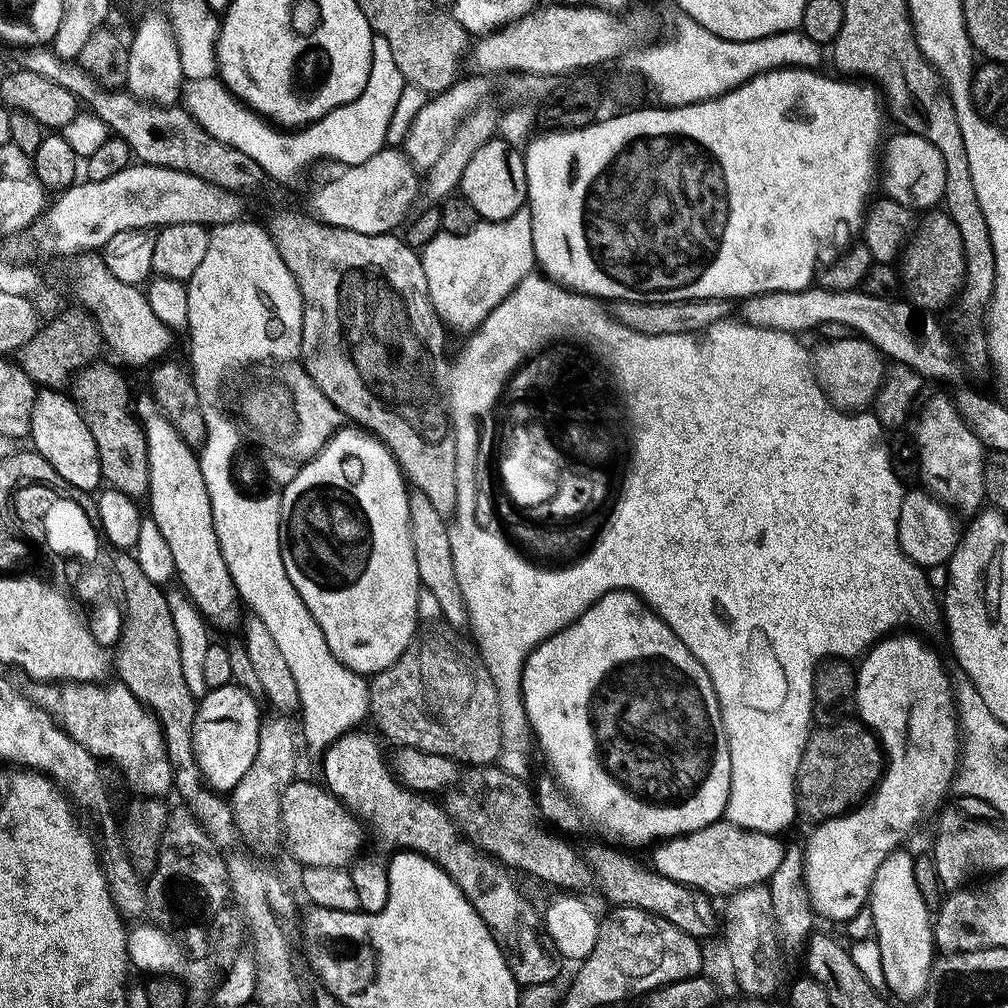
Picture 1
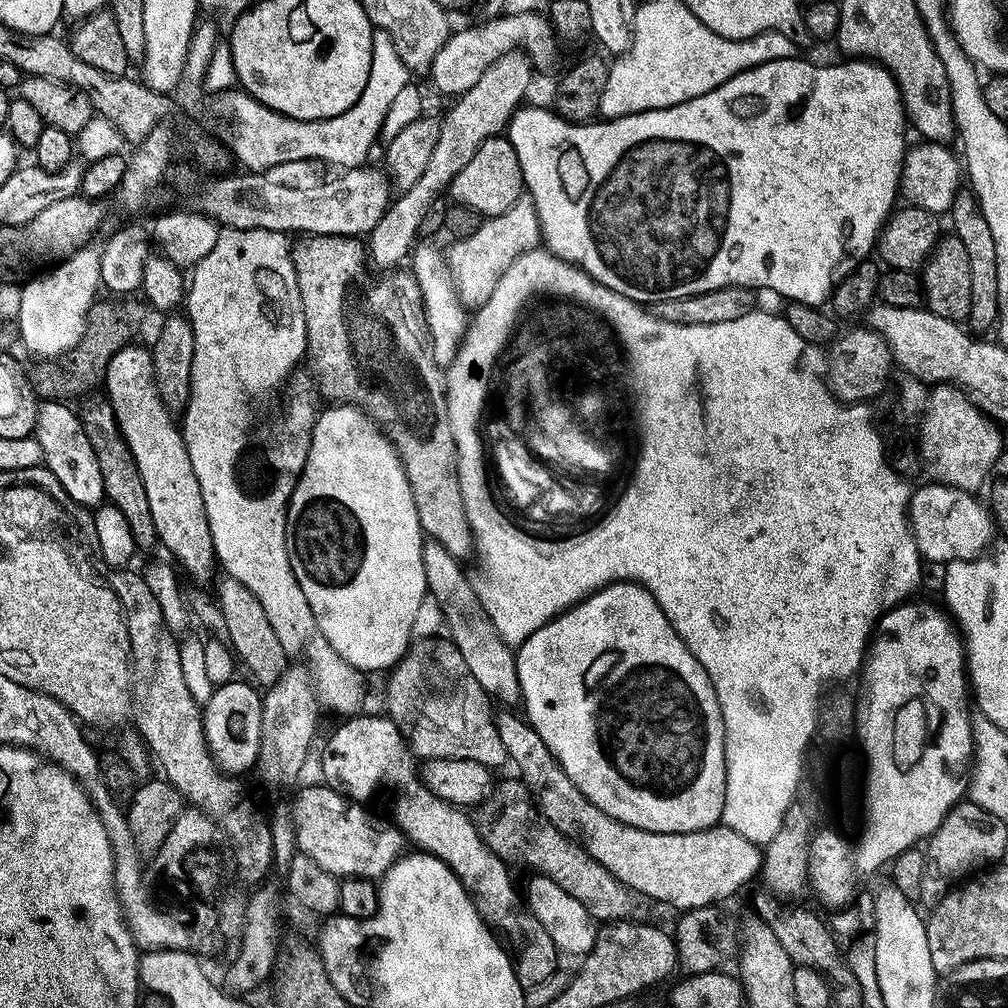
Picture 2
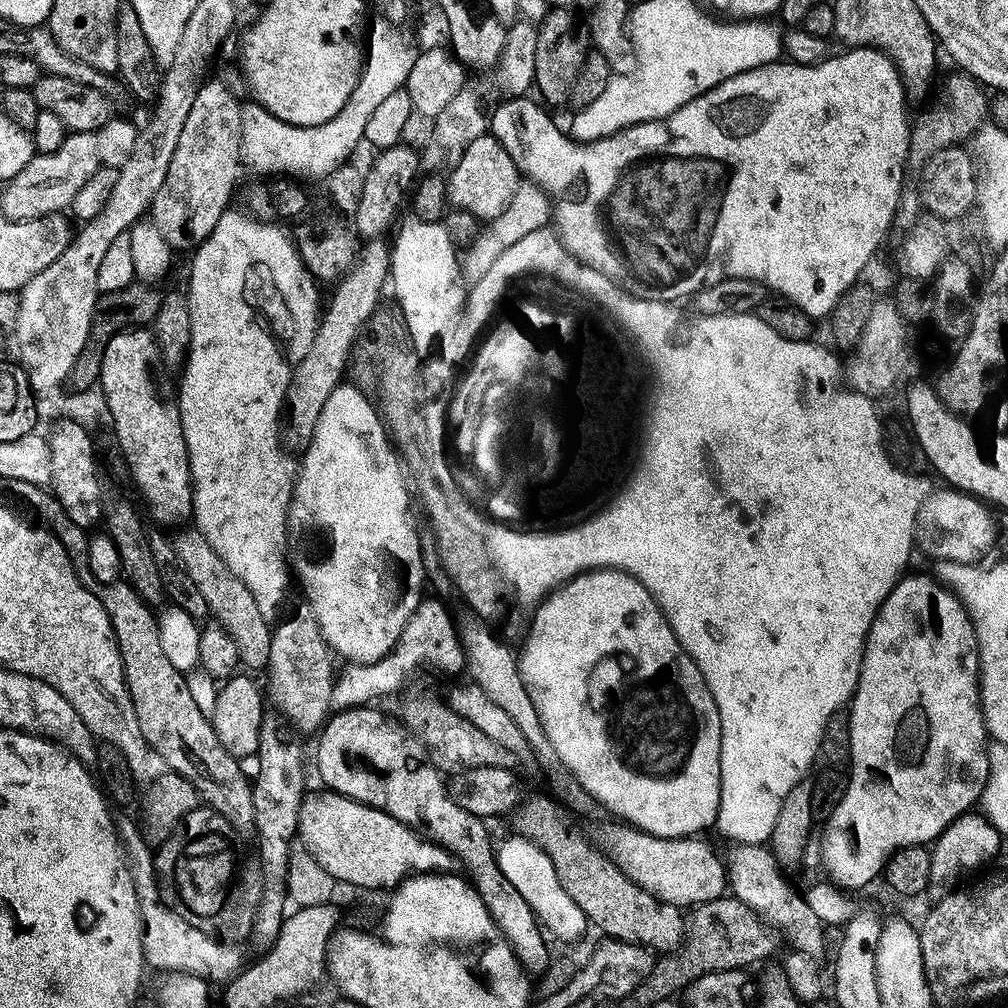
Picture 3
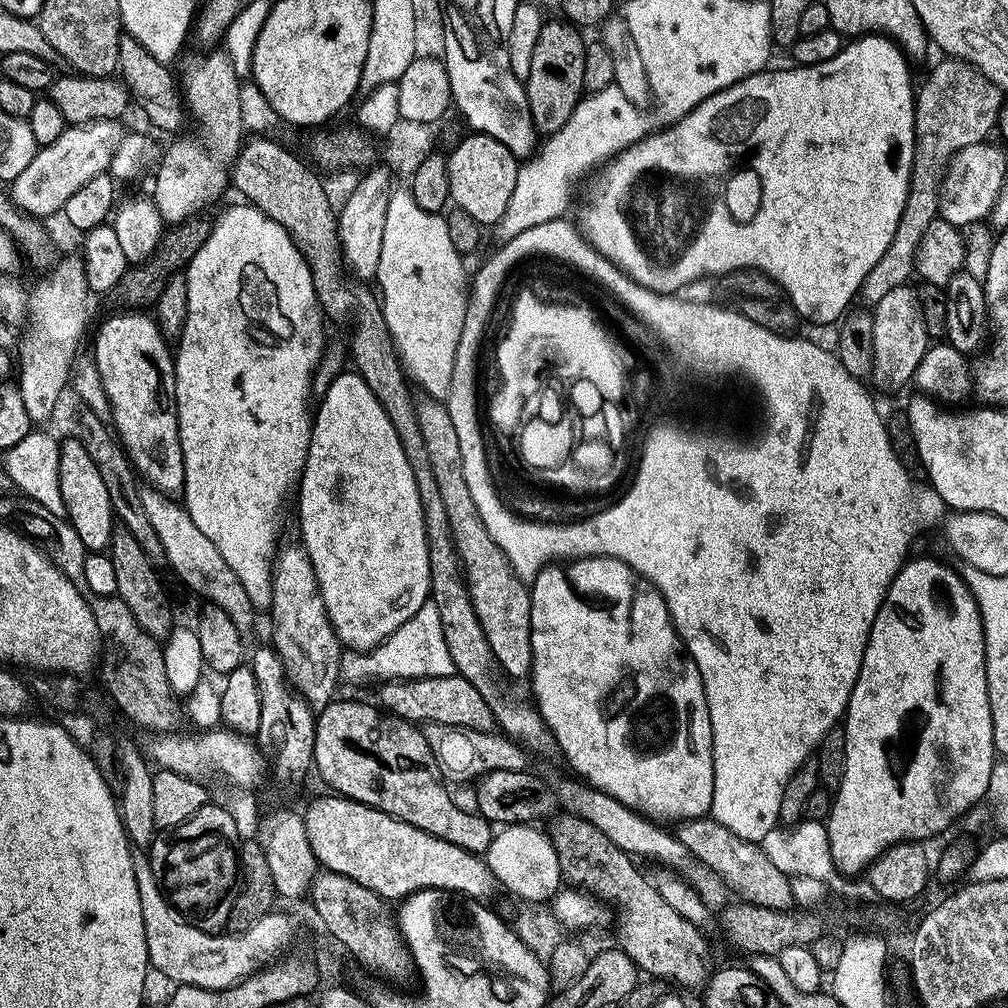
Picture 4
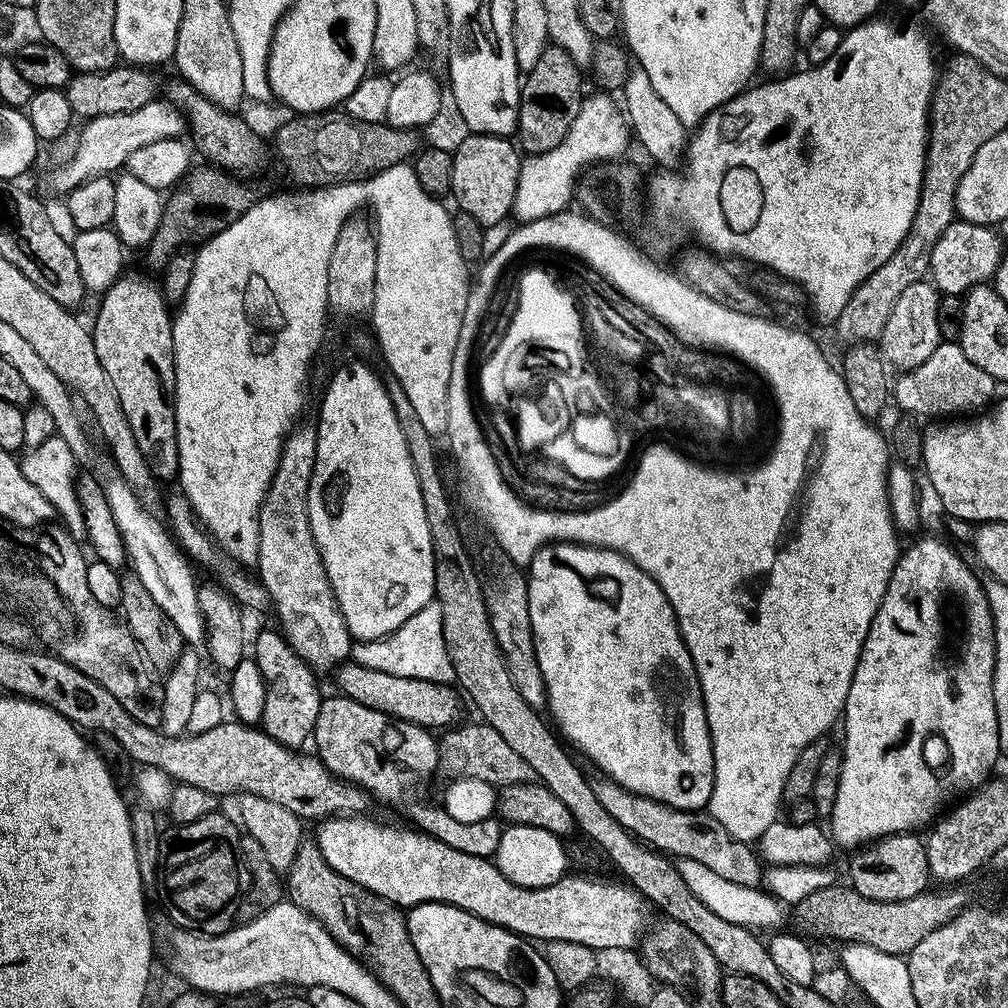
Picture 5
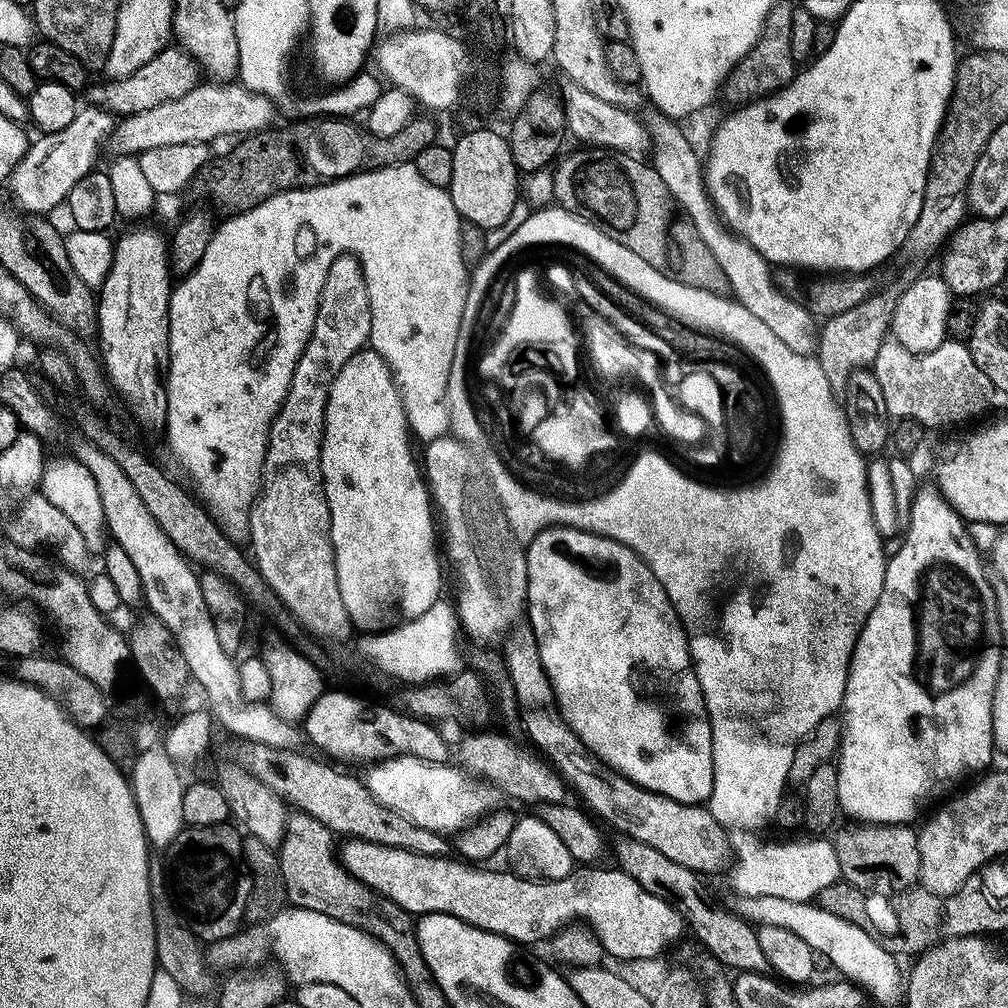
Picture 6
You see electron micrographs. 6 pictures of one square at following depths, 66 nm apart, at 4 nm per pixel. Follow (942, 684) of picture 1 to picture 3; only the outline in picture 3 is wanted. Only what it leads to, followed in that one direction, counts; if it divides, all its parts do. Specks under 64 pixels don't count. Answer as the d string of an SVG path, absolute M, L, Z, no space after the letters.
M911 574L901 576L897 580L894 590L890 590L890 594L876 612L876 617L866 638L858 686L846 712L849 724L849 754L852 772L850 768L846 776L842 802L838 802L834 814L826 821L825 828L828 829L824 832L824 838L822 837L819 841L822 868L828 871L827 879L841 890L863 888L866 882L881 875L891 857L903 848L931 845L955 819L973 807L971 804L975 805L979 801L988 781L990 737L984 726L984 712L980 709L980 654L976 651L974 626L970 622L966 610L960 605L958 597L949 588L945 588L939 579L929 576L911 576Z

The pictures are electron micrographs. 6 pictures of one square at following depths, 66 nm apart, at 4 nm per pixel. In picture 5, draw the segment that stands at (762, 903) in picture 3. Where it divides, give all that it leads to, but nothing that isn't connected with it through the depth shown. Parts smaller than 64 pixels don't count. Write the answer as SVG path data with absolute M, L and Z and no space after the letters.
M603 774L591 777L590 783L594 790L594 798L602 802L606 814L610 814L627 832L637 839L661 851L672 858L685 856L694 858L694 862L702 862L702 866L714 870L721 878L730 878L730 882L738 882L738 886L757 887L762 880L762 860L754 851L751 843L734 838L722 822L713 818L707 810L689 810L672 808L657 800L628 792L618 782L614 782Z

